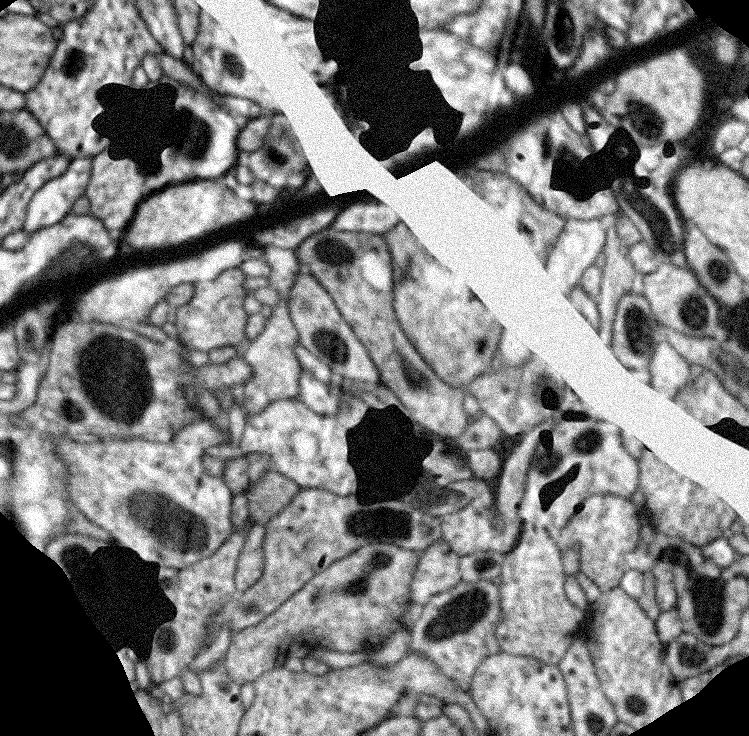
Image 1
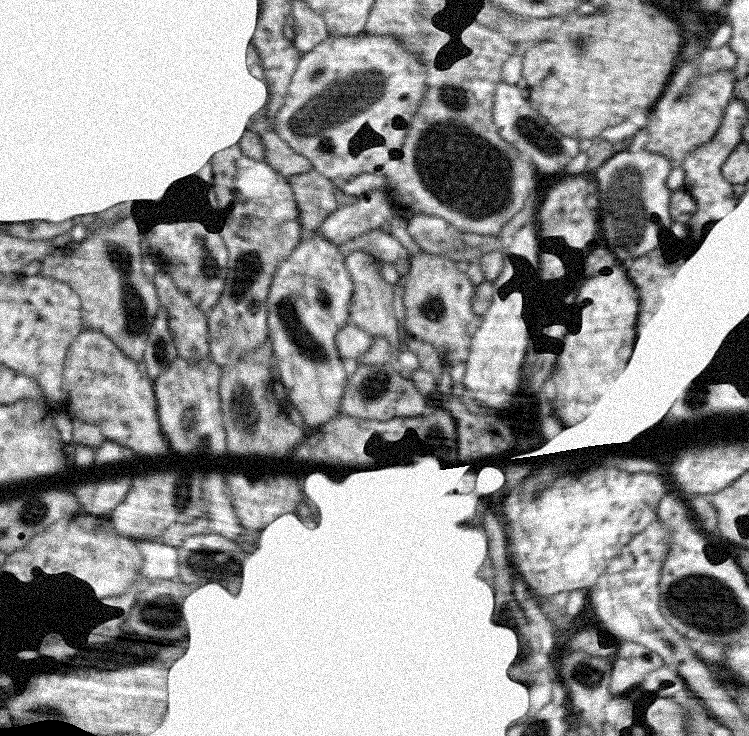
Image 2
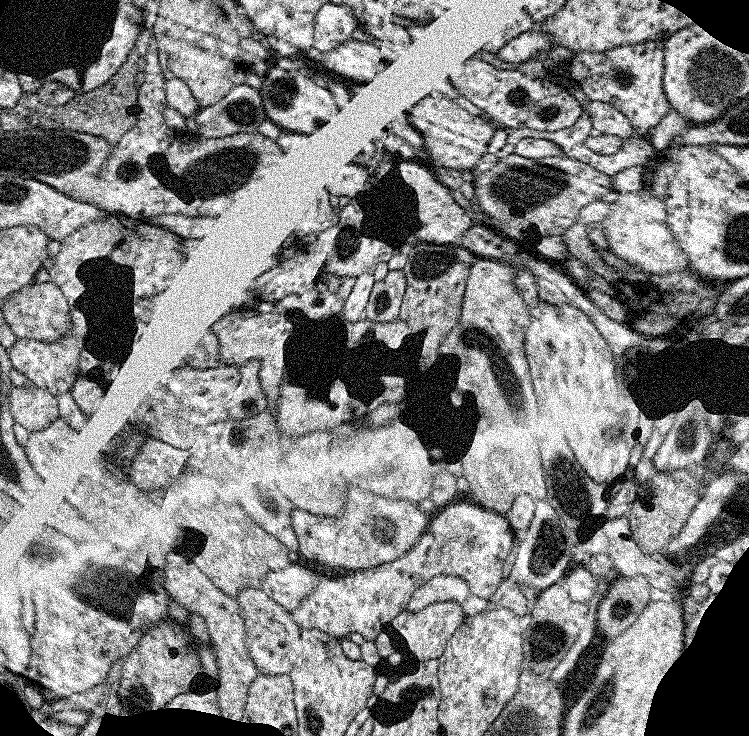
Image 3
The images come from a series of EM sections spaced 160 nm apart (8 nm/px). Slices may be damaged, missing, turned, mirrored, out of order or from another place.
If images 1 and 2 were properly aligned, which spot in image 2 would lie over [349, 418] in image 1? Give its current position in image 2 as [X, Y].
[307, 360]

